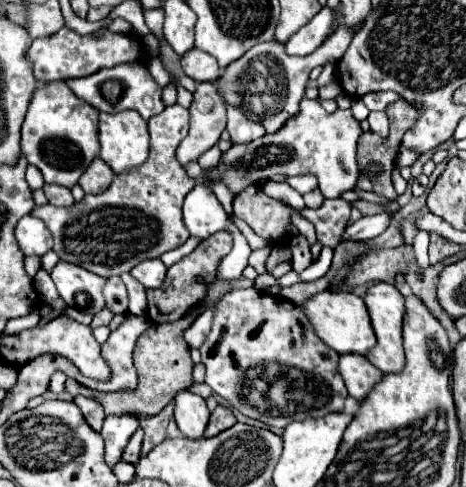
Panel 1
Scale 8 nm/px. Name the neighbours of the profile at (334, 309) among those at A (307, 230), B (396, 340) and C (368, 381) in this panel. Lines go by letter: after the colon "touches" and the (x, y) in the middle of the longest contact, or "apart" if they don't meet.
A: apart
B: touches (371, 325)
C: touches (354, 353)

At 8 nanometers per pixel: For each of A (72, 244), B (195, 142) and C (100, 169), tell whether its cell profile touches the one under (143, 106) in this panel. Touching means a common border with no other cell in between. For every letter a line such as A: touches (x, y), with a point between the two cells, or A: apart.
A: touches (156, 114)
B: apart
C: apart

